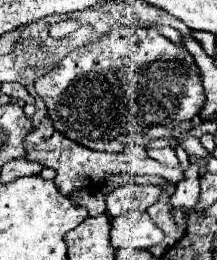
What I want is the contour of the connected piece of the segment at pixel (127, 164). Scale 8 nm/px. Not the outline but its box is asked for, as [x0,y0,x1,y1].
[26,118,184,196]

